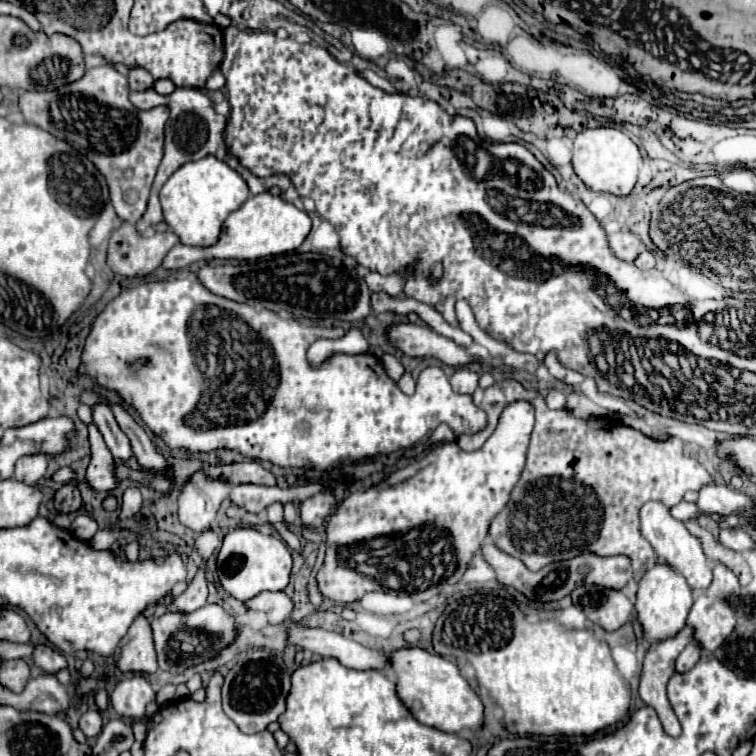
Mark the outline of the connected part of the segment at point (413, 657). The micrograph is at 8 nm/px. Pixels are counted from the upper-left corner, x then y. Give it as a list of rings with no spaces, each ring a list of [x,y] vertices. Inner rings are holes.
[[[404,647],[390,655],[390,669],[396,675],[396,689],[400,701],[414,713],[414,717],[422,725],[430,725],[448,733],[458,733],[462,727],[470,729],[482,727],[484,717],[482,701],[468,687],[456,663],[444,659],[442,655],[432,655],[420,647],[410,649]]]

